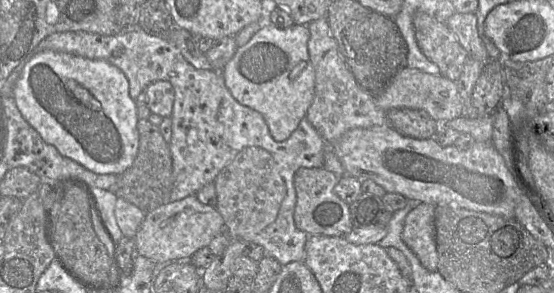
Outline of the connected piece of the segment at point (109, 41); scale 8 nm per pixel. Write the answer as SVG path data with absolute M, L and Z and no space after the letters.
M139 27L125 29L118 35L101 35L83 31L56 32L43 39L36 52L52 50L65 52L88 59L104 60L123 71L129 81L129 95L136 100L147 86L160 80L168 81L174 88L174 104L171 115L172 138L169 148L172 156L174 188L169 202L181 200L189 195L195 195L206 184L214 182L221 170L229 164L236 155L246 147L258 146L271 153L278 165L278 171L286 184L286 196L281 203L276 220L255 235L251 242L261 245L265 256L275 258L281 265L305 259L305 245L309 234L297 228L294 221L296 205L296 189L294 175L301 168L323 167L326 142L313 125L304 117L296 130L284 141L276 141L270 134L263 116L256 110L240 104L225 85L220 71L204 70L193 67L181 54L179 49L165 35L149 34Z

